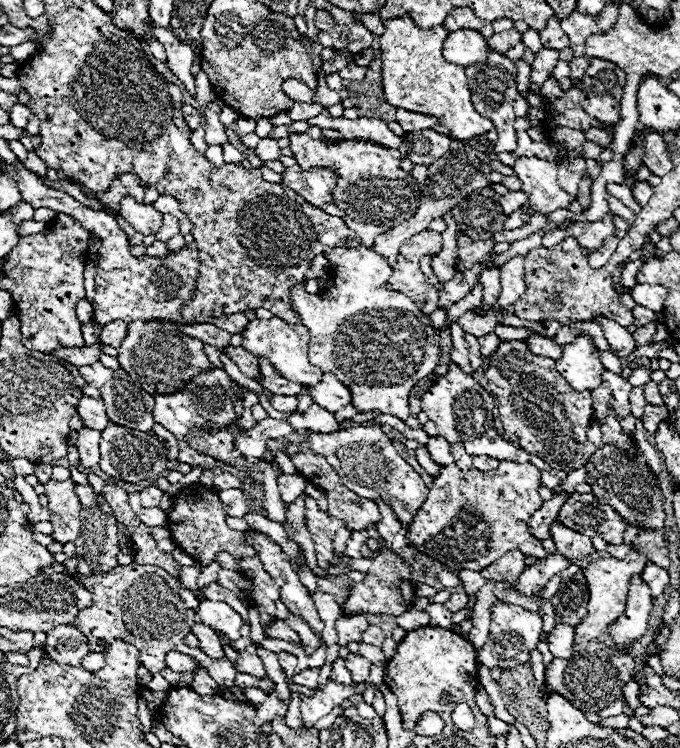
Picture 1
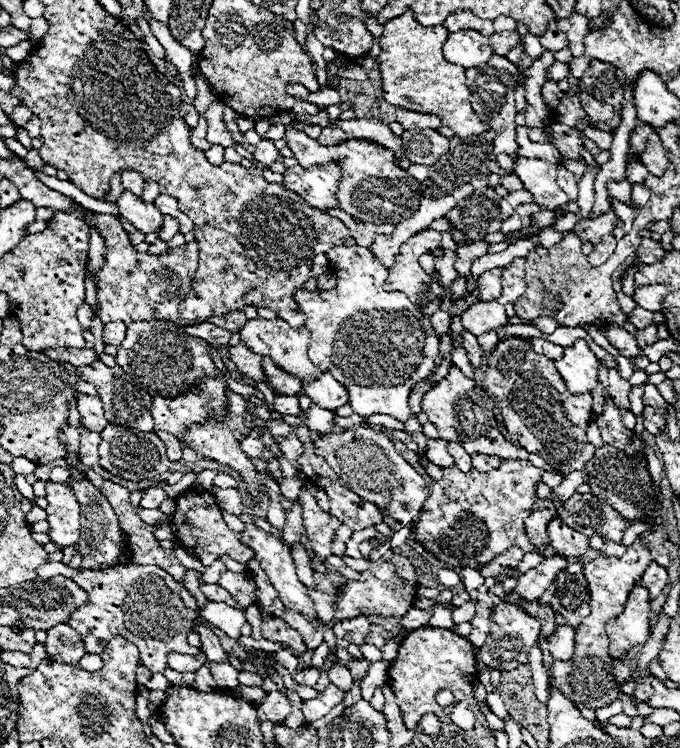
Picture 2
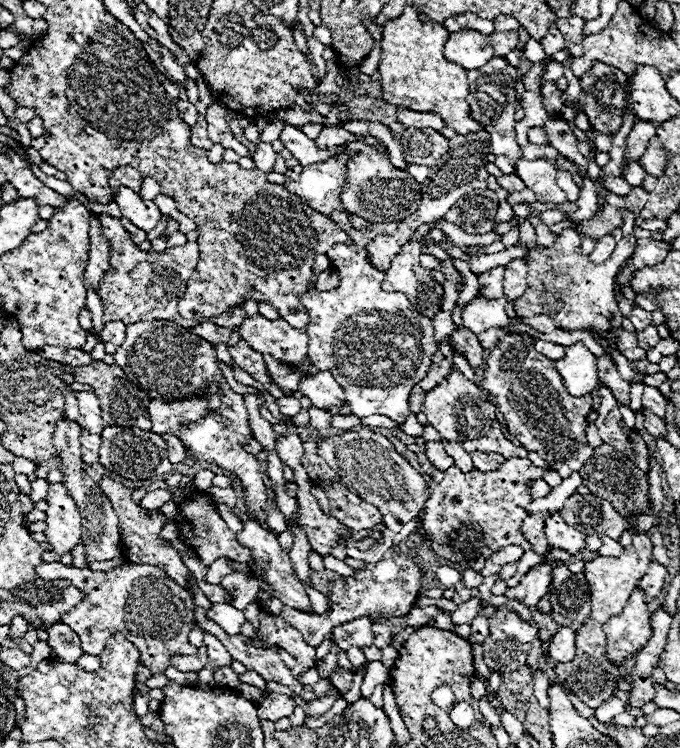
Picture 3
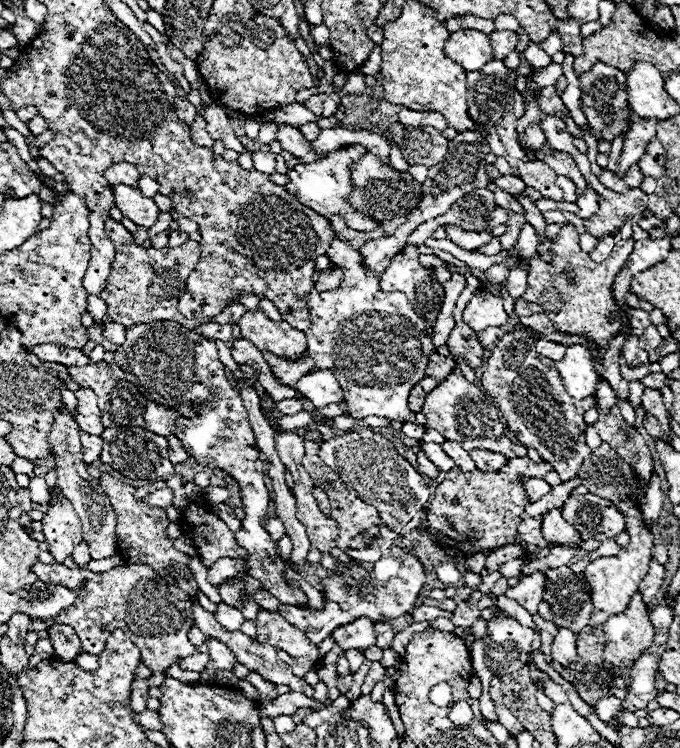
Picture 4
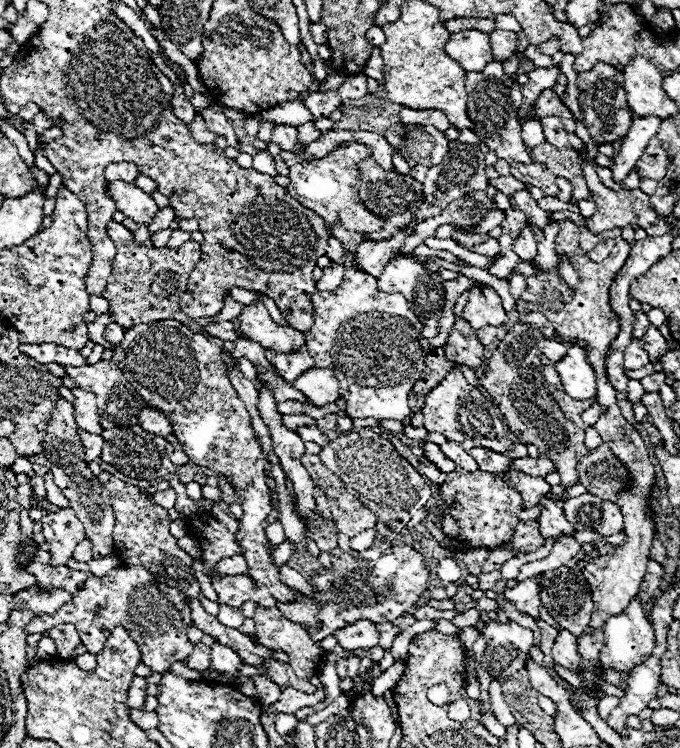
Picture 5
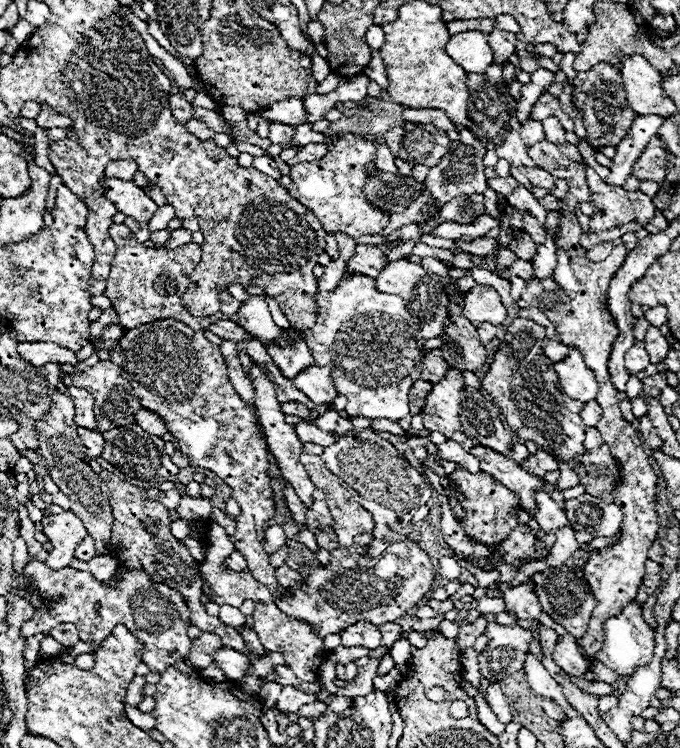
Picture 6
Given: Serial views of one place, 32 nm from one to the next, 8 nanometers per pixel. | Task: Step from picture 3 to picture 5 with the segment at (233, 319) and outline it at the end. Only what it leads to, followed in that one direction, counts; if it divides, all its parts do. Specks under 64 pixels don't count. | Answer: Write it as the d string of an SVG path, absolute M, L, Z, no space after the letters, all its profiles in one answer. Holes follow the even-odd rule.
M114 220L108 224L108 236L118 246L116 248L118 262L112 262L112 274L108 278L108 284L106 284L106 290L102 292L102 296L110 302L110 312L120 326L132 328L136 324L148 324L148 322L156 322L156 320L178 320L184 326L196 330L210 322L232 320L242 312L242 304L236 302L232 296L224 298L222 312L199 321L190 320L180 310L180 304L178 304L180 296L184 294L188 276L196 268L200 254L202 254L198 242L190 240L190 242L182 244L180 248L146 248L134 240L134 234L126 226L122 226Z

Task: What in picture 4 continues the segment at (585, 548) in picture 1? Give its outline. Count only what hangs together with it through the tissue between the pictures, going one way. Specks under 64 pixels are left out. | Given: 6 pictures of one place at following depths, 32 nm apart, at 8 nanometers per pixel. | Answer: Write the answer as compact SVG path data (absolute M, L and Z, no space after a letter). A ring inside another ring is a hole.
M550 508L542 516L542 536L552 544L582 544L578 530L574 530L564 518L560 508Z

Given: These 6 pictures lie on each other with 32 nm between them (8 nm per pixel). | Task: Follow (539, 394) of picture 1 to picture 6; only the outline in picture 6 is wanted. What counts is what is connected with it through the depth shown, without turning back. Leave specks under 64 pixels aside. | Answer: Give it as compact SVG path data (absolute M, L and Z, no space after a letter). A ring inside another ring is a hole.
M516 316L508 326L506 338L498 348L494 362L490 364L490 370L482 378L482 386L492 396L494 406L500 408L506 424L510 426L512 432L516 432L518 438L534 440L538 446L558 454L560 462L558 486L566 490L580 484L578 474L572 472L568 460L574 454L586 452L582 444L586 426L580 420L580 410L584 404L570 400L566 394L562 394L554 362L542 352L544 338L546 338L544 326L536 324L534 320Z

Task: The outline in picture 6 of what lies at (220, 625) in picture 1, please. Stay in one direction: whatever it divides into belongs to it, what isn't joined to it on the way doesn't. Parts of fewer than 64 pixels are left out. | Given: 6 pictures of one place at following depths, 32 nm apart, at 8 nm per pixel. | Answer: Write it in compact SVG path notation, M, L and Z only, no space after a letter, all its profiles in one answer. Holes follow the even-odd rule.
M222 604L220 606L220 616L218 616L224 624L228 624L228 626L234 626L234 628L238 628L238 626L242 626L244 622L246 622L246 618L244 618L244 614L236 608L236 606L228 606L228 604Z

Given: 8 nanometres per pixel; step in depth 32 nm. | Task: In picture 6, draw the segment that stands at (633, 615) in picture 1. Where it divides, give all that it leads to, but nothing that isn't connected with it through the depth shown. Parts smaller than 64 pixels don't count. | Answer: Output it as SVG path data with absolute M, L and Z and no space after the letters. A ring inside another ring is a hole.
M632 602L618 616L612 616L610 620L606 620L604 632L606 632L604 646L602 646L602 650L596 652L596 660L600 660L604 666L608 666L614 672L618 672L620 676L628 678L628 676L632 676L632 672L636 672L638 666L646 666L650 662L656 642L654 642L654 632L642 618L642 606L638 602Z

